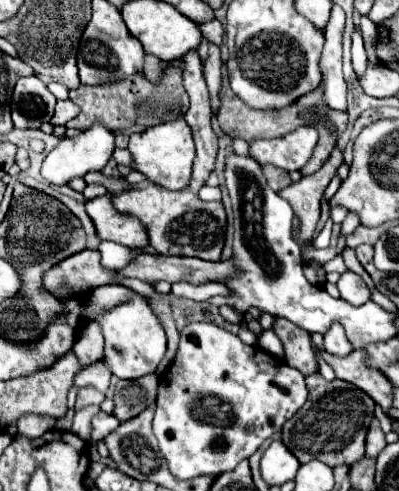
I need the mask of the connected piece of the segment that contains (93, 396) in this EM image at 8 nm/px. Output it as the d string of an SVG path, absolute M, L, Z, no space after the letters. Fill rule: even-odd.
M86 388L86 390L80 390L78 392L78 398L76 398L76 410L80 410L80 408L84 408L84 406L90 406L90 404L102 404L104 402L104 394L100 394L98 390L94 390L94 388Z

